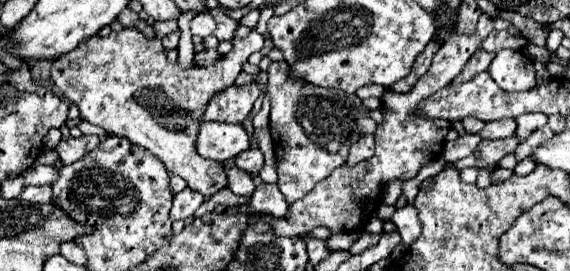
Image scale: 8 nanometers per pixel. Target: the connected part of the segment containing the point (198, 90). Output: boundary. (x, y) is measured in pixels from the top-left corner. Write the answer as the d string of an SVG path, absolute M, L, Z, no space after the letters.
M126 28L122 32L110 32L106 38L96 34L88 40L82 40L78 48L54 60L50 76L52 76L52 82L60 88L60 92L78 106L80 116L86 122L104 128L108 134L124 136L132 140L132 144L146 148L148 152L152 152L156 158L164 162L170 176L180 176L188 182L188 188L200 192L202 196L212 196L226 186L226 174L224 174L224 166L216 164L214 160L200 158L200 154L196 152L194 138L196 138L196 132L200 130L200 116L204 114L208 100L218 90L232 86L234 78L242 70L242 64L248 60L252 52L262 50L262 46L264 46L264 38L256 30L252 30L246 38L234 40L232 52L222 56L214 66L208 66L208 68L192 66L190 70L182 70L178 64L168 62L160 38L156 36L146 38L140 30Z

